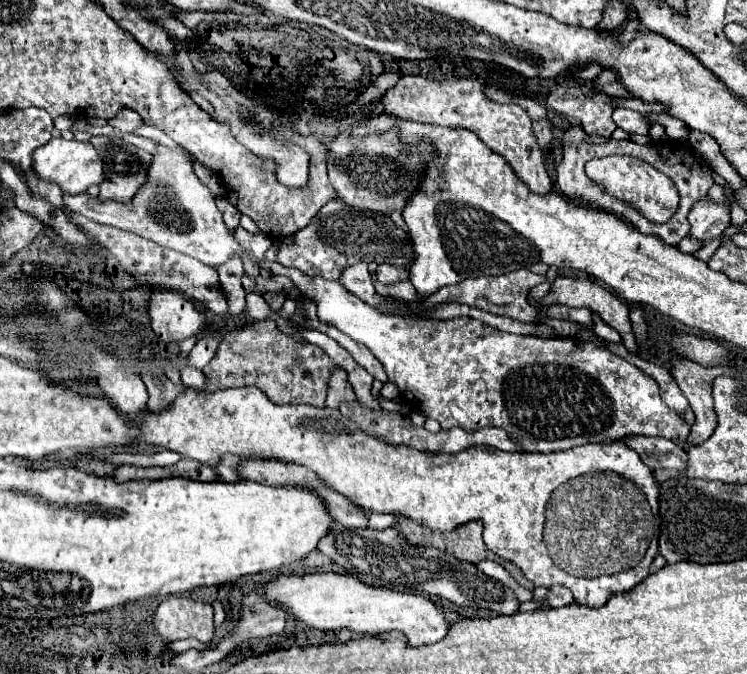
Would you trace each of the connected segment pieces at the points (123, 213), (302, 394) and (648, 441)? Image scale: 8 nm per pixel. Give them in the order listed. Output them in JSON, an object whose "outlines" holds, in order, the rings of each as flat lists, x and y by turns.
{"outlines":[[[156,143,148,167,148,181,138,189,128,205,116,199,100,201,98,197,90,197,88,193,74,197,64,195,64,205,66,209,80,213,96,223,136,233,144,239,154,241,156,245,190,255,210,267,226,263,232,255,244,255,244,249,224,225,222,213,218,211,210,189,196,177,194,155,184,147,168,149]],[[256,321,244,329,236,329,224,335,224,343,218,347,212,361,204,367,208,377,204,391,226,387,258,387,272,403,290,405,314,405,324,407,332,359,312,343,298,343,278,331,274,321]],[[628,435,622,441,630,449,634,449,650,469,676,469,682,473,686,471,688,455,674,441,646,435]]]}

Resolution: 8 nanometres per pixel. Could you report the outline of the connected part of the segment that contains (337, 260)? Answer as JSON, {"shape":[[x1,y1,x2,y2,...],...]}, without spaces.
{"shape":[[340,199,326,203,314,219,294,235,278,239,276,261,284,267,294,267,308,277,322,277,338,281,342,271,354,263,390,263,396,267,410,267,414,263,414,245,410,235,394,225,390,215,352,209]]}

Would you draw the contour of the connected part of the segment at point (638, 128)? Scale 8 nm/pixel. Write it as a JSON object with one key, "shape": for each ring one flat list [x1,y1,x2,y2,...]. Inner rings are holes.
{"shape":[[616,109,614,111,614,123,620,127,620,129,624,129,624,131,628,131,628,133,638,133,638,135,648,135,648,131,650,131,650,121,642,115,642,113,636,113,636,111,632,111,632,109]]}

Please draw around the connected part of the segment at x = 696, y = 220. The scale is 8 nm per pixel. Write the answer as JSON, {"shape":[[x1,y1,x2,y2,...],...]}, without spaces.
{"shape":[[706,197,690,209,688,221,692,225,690,235,708,243,710,239,720,237,726,227,730,227,730,209]]}

